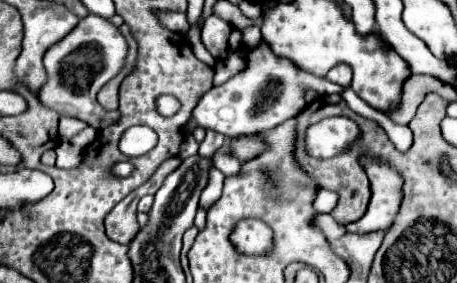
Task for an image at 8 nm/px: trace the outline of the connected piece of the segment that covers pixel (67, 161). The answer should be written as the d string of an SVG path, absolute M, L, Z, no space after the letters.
M61 142L55 148L55 152L57 152L57 162L55 164L59 168L73 168L73 166L77 166L81 162L81 156L83 156L83 150L69 144L69 142Z

